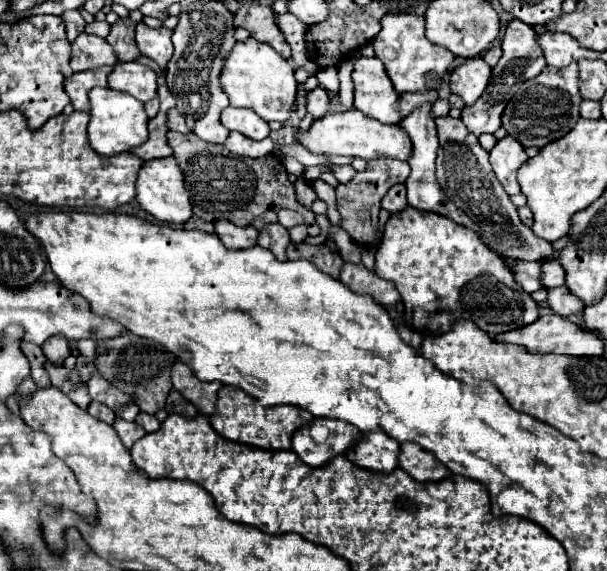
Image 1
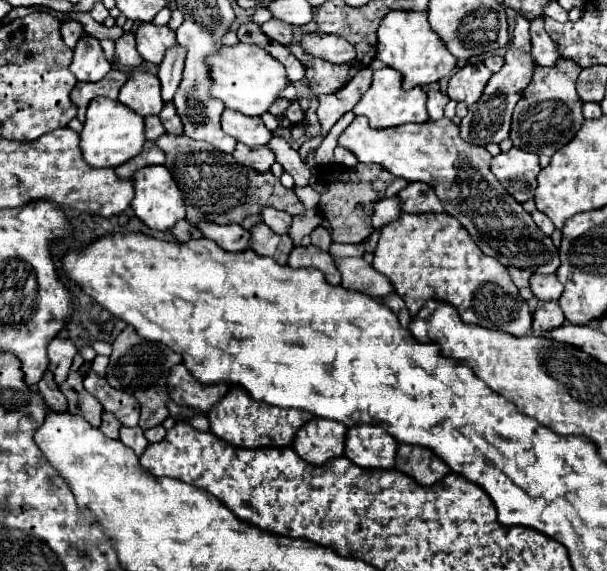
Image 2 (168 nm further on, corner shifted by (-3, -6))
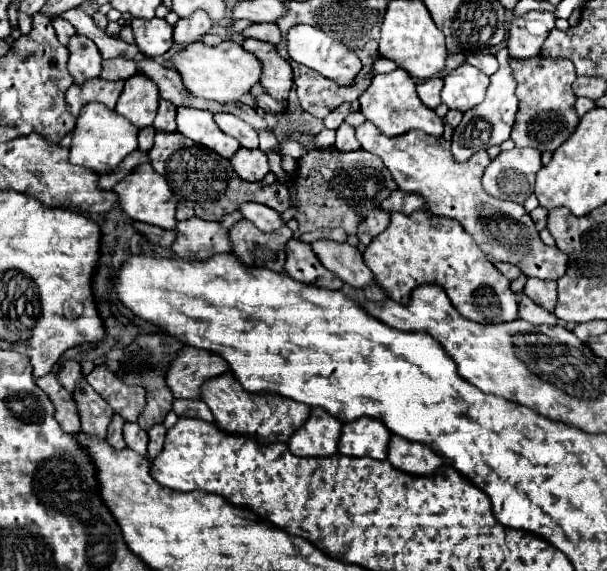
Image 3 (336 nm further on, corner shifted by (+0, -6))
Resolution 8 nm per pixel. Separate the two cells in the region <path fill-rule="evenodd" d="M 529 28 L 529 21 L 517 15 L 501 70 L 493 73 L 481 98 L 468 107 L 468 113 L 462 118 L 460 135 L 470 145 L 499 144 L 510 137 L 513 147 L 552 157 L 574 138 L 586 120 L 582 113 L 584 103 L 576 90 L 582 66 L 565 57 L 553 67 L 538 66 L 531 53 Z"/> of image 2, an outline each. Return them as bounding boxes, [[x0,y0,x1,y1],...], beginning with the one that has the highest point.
[[460,15,537,146],[510,57,586,157]]

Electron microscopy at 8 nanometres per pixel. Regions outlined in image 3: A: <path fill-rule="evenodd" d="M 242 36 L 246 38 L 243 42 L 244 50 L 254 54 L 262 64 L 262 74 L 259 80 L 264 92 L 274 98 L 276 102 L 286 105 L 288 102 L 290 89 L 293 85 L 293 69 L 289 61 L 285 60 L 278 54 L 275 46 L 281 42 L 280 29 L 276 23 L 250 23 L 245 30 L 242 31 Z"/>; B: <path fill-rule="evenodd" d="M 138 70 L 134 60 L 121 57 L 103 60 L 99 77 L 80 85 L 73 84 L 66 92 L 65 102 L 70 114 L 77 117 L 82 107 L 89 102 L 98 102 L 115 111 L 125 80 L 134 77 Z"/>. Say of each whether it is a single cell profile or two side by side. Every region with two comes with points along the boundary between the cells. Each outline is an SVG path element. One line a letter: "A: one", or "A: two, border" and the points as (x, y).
A: two, border (246, 39), (249, 37), (268, 41), (274, 46)
B: two, border (98, 77), (109, 80), (122, 79), (124, 81)

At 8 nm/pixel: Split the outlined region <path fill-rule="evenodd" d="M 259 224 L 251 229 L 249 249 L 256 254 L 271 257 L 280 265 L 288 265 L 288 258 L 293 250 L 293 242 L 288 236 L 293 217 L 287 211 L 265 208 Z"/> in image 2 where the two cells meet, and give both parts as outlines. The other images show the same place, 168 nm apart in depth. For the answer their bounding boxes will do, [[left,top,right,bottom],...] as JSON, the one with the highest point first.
[[261,208,293,234],[249,222,293,265]]

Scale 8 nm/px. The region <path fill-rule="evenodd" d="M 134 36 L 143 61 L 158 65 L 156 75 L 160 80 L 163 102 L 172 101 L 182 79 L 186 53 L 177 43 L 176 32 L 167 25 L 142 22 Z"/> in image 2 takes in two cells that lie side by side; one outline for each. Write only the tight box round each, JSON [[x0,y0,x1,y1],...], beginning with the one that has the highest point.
[[134,22,178,64],[157,45,185,103]]

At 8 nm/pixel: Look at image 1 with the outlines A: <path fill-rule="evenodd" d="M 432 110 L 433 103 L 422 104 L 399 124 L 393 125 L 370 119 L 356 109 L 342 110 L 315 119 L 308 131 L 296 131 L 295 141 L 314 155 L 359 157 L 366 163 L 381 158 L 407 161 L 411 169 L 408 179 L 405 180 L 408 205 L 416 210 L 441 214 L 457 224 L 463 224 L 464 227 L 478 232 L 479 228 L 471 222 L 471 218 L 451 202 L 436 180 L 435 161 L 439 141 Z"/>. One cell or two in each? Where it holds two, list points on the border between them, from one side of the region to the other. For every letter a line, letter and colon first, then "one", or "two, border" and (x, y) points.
A: two, border (400, 124), (400, 127), (409, 137), (412, 146), (412, 151), (406, 160)

